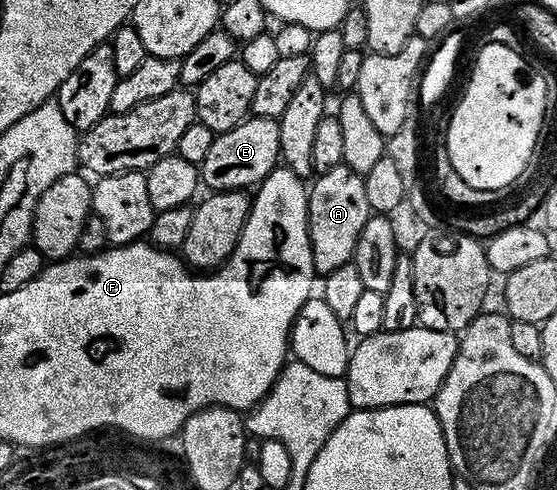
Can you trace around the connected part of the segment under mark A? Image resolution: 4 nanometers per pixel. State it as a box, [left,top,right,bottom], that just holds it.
[307,164,371,276]

